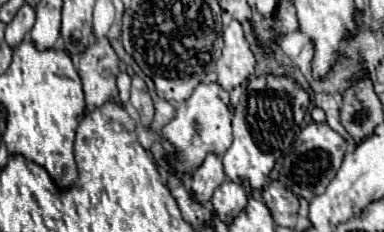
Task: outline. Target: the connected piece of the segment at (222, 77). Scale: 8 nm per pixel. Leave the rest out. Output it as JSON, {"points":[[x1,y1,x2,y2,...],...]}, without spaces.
{"points":[[232,21,224,29,222,39,224,47,216,63,216,73,218,73,218,83,226,91,232,91,236,85,242,85,254,73,256,59,244,37,244,29,238,21]]}

